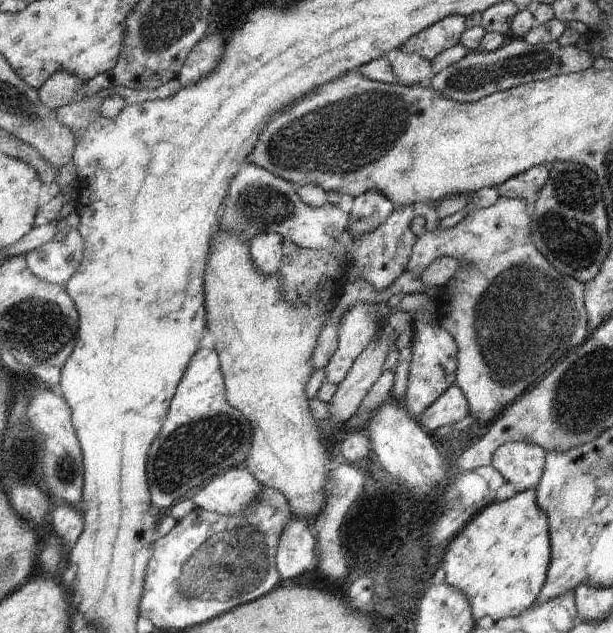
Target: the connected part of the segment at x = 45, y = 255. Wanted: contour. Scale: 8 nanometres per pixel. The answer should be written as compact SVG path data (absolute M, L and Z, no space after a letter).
M65 230L57 239L29 251L28 269L44 281L66 286L84 257L84 238L78 230Z

